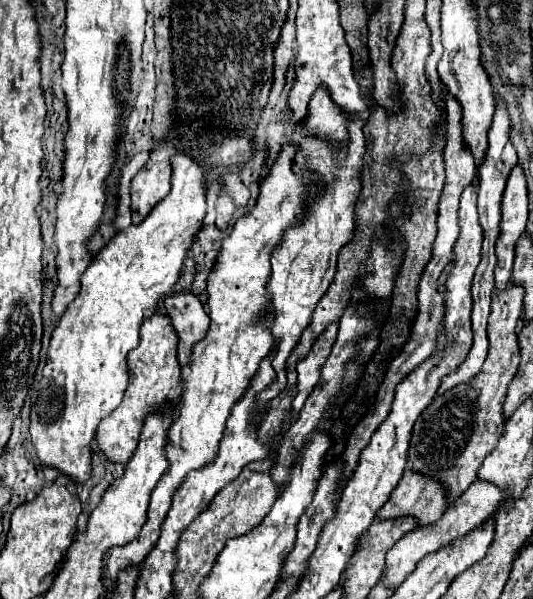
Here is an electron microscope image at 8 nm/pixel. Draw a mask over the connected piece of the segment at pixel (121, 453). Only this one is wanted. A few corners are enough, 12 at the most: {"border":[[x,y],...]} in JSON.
{"border":[[169,315],[141,325],[121,405],[97,427],[99,449],[129,461],[143,421],[179,403]]}

